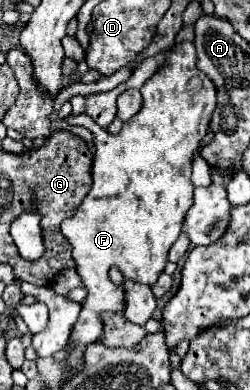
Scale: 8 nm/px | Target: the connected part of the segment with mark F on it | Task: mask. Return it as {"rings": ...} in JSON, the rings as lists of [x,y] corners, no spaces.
{"rings":[[[176,44],[156,74],[144,82],[140,94],[140,112],[124,122],[116,136],[102,130],[94,120],[88,120],[86,114],[66,118],[66,122],[84,126],[94,134],[92,190],[76,214],[62,222],[62,234],[74,248],[76,272],[88,290],[70,340],[74,348],[68,364],[74,372],[82,368],[86,344],[100,340],[100,312],[124,310],[124,292],[108,278],[108,270],[118,266],[126,278],[148,286],[154,284],[166,266],[170,246],[182,232],[184,216],[194,204],[194,184],[190,180],[192,158],[200,150],[216,108],[216,88],[198,70],[194,44]]]}

